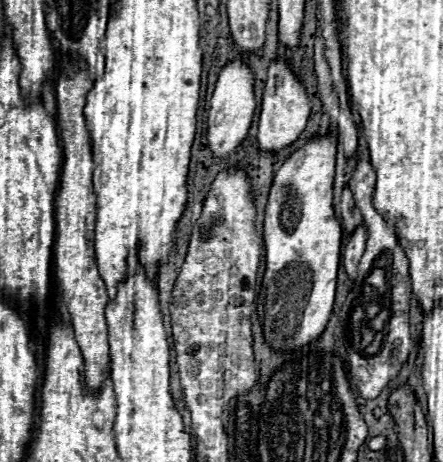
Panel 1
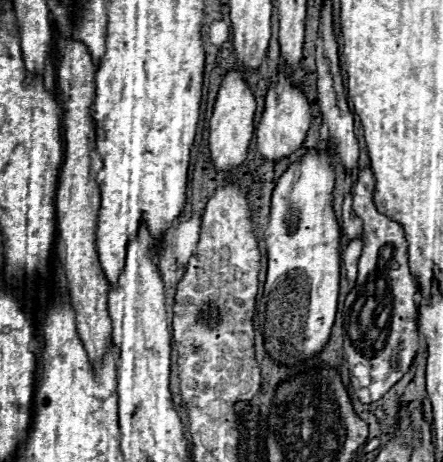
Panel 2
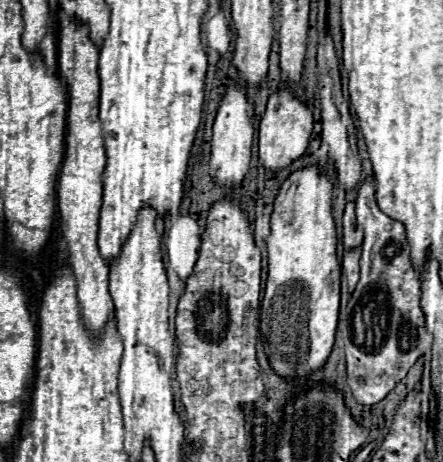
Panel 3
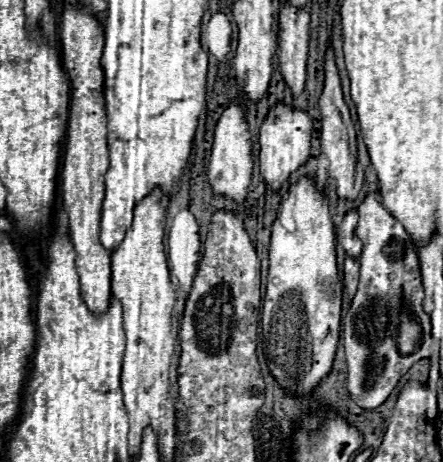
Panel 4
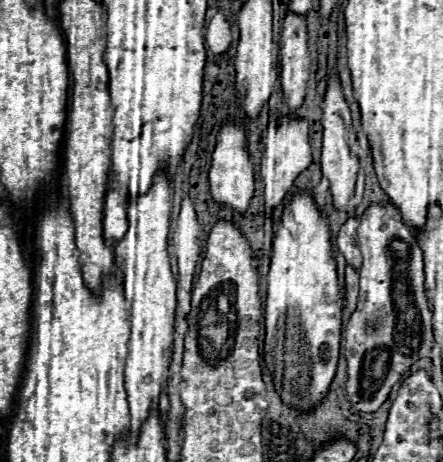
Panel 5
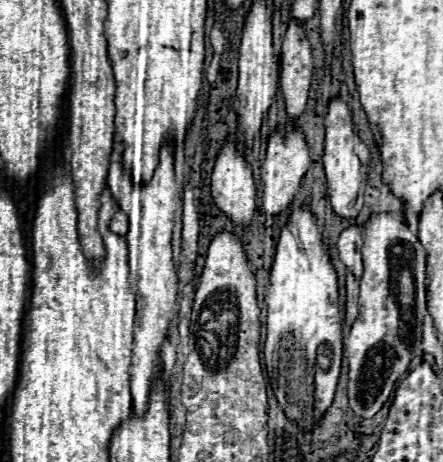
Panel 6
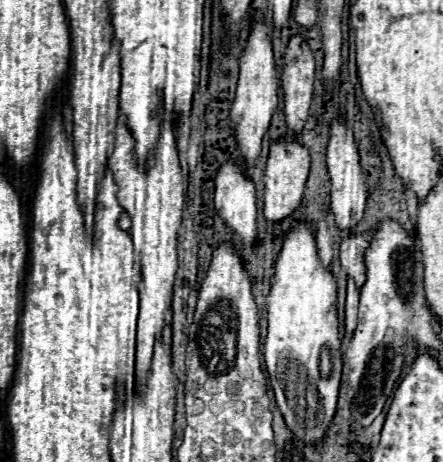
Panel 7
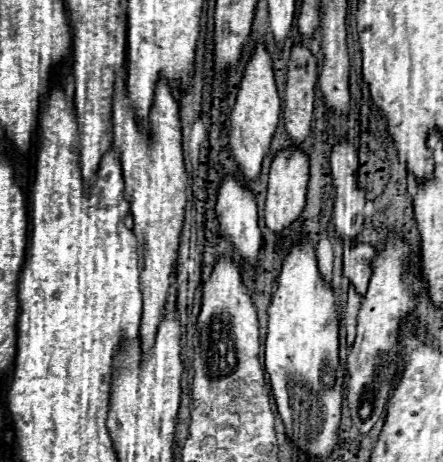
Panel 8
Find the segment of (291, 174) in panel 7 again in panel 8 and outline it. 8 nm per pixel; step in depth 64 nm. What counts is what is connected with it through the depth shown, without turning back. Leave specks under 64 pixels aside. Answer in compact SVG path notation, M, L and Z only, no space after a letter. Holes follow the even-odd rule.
M288 148L278 152L270 166L268 196L266 196L266 208L264 208L266 226L272 232L282 232L292 222L298 220L298 216L306 206L306 186L308 186L308 156L298 148Z

